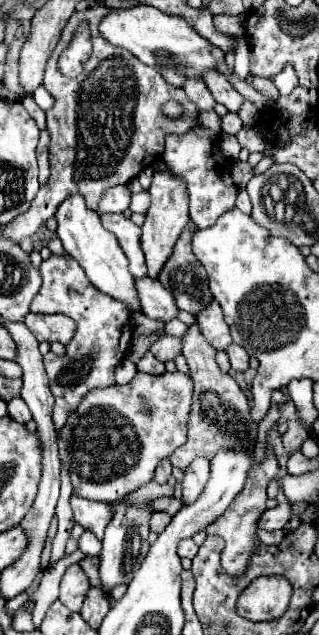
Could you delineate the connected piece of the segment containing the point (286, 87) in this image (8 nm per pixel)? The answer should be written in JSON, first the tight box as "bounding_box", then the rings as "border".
{"bounding_box":[273,67,297,95],"border":[[[285,67],[279,75],[273,77],[273,83],[281,95],[289,95],[297,87],[297,75],[295,75],[293,67]]]}

